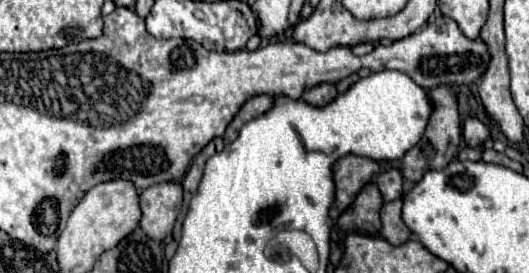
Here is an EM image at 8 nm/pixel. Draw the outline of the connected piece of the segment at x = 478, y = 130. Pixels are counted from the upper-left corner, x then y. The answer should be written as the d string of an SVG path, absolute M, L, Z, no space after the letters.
M467 117L463 125L463 139L469 147L481 147L489 139L489 129L475 117Z

